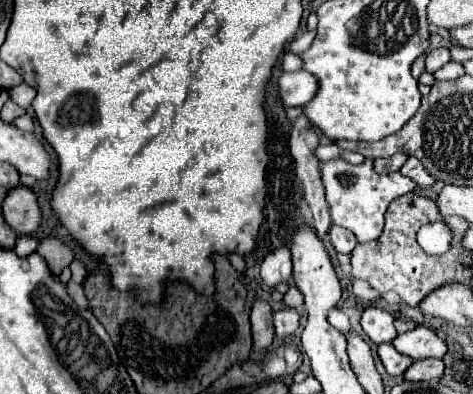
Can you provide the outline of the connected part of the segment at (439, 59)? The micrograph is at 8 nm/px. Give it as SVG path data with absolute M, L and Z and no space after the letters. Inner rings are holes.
M444 47L434 49L434 51L430 51L430 53L426 55L426 71L428 71L428 73L434 73L434 71L440 69L442 65L446 65L448 61L450 61L448 49L444 49Z

